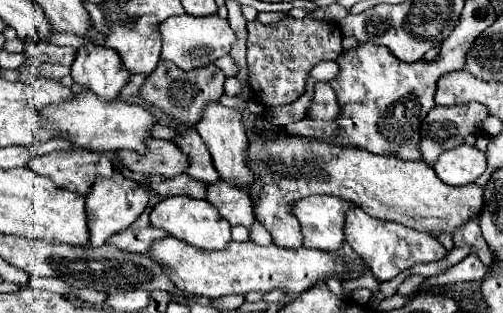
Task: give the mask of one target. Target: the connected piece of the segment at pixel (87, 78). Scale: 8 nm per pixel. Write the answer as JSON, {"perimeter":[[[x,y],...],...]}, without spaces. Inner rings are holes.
{"perimeter":[[[85,43],[79,47],[75,63],[71,65],[71,77],[97,97],[113,101],[127,83],[129,73],[123,69],[121,57],[113,49]]]}

